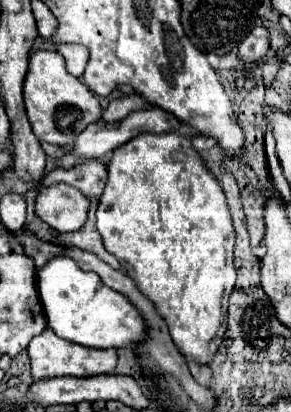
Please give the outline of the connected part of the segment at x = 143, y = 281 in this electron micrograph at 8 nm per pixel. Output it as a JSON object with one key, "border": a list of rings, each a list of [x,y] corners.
{"border":[[[142,132],[118,146],[108,162],[108,180],[98,202],[96,228],[104,238],[106,250],[122,264],[128,264],[138,290],[154,302],[158,314],[166,320],[180,354],[194,358],[200,364],[208,364],[212,360],[208,346],[222,326],[220,302],[226,290],[226,278],[236,278],[236,270],[230,260],[236,232],[220,180],[216,180],[210,168],[202,162],[192,140],[176,132]]]}

